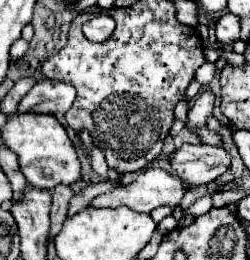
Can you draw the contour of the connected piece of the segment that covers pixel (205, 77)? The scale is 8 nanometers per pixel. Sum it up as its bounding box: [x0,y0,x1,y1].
[194,63,216,91]

